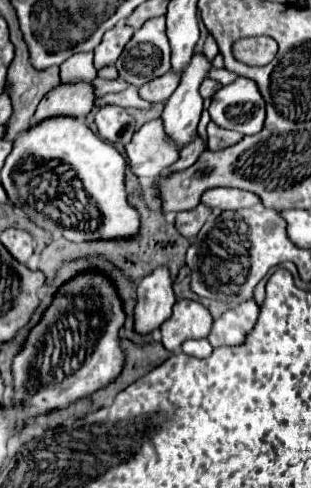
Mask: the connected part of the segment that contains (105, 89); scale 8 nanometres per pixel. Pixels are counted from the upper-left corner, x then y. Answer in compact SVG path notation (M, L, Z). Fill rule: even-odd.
M96 77L96 79L92 81L92 85L96 87L94 93L96 93L98 97L102 97L102 95L106 95L106 93L116 93L116 91L122 91L122 89L128 87L128 83L124 83L124 81L108 81L108 79L102 79L102 77Z

